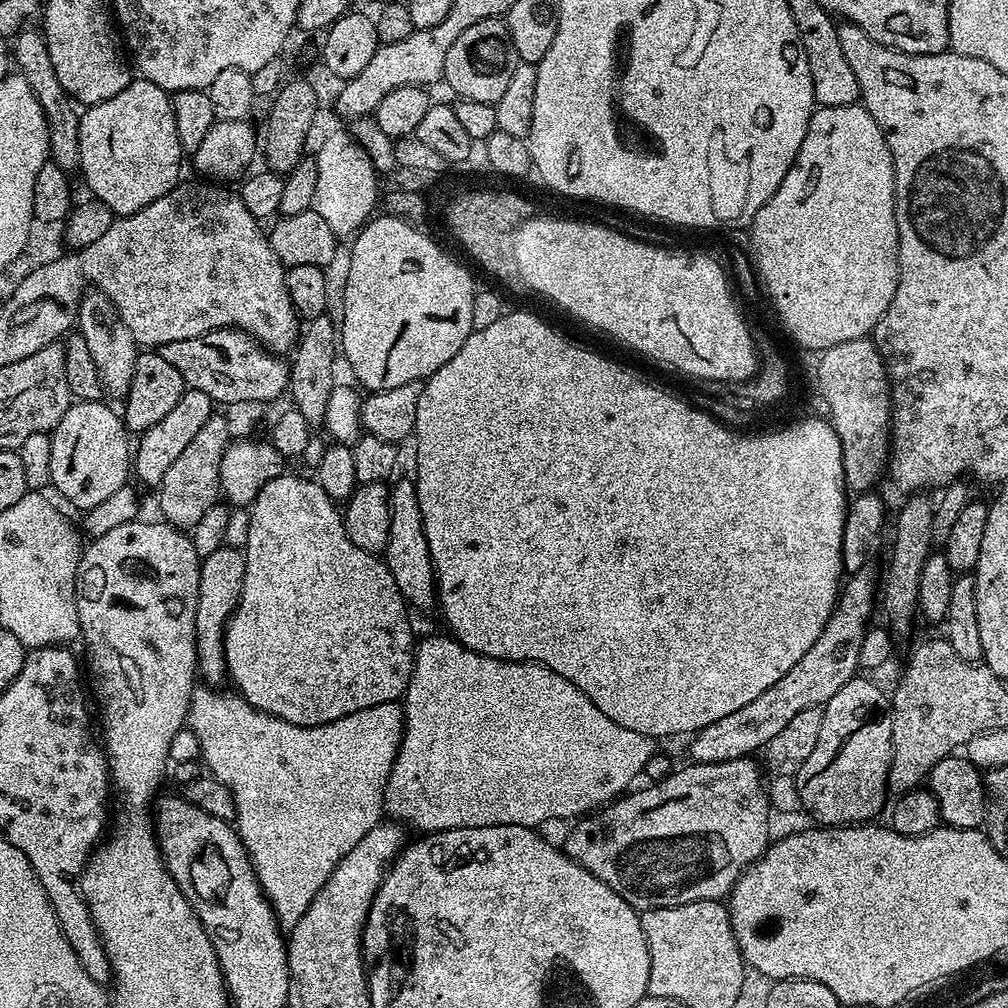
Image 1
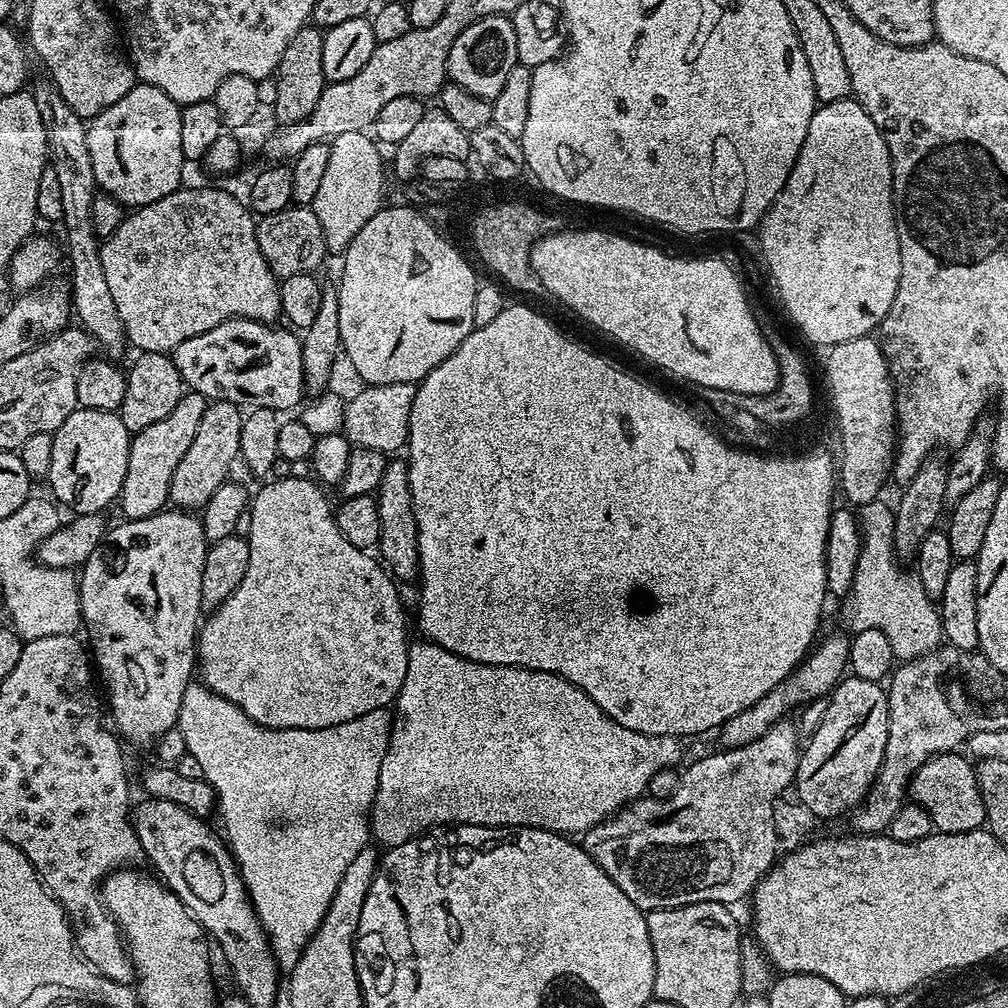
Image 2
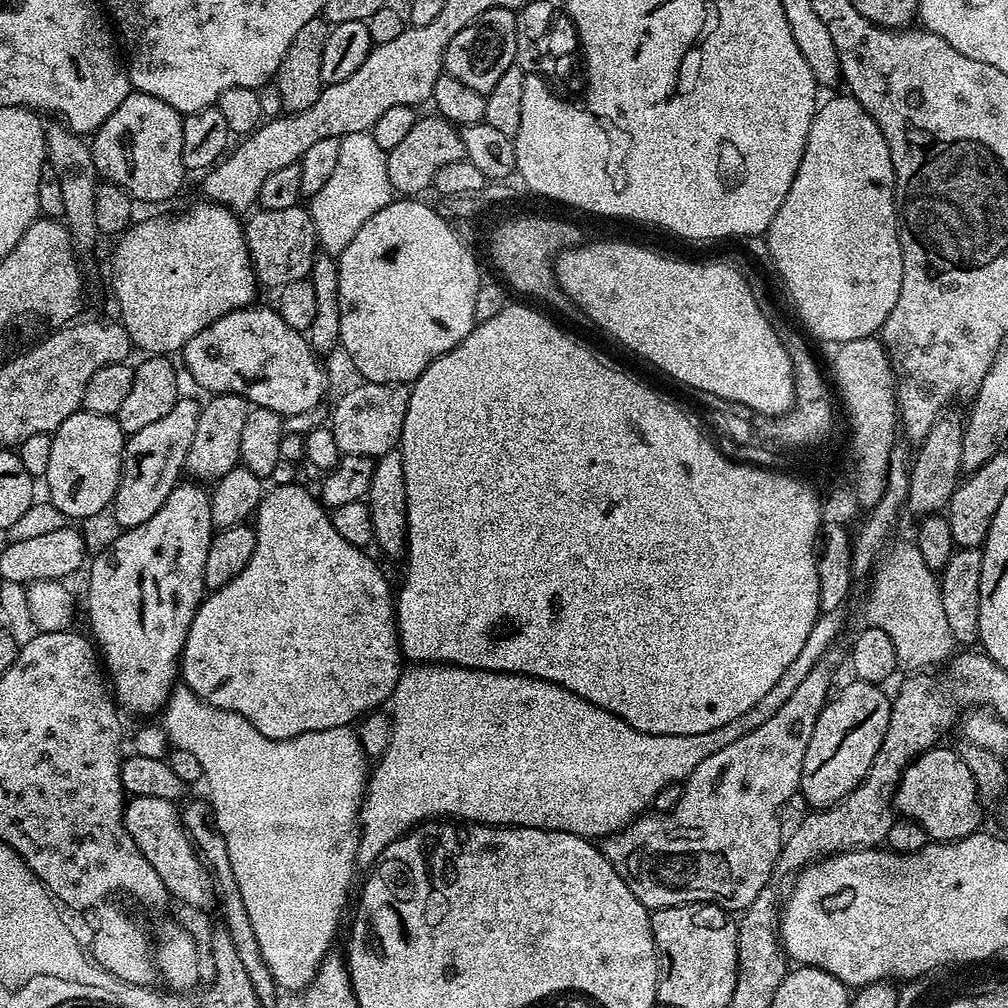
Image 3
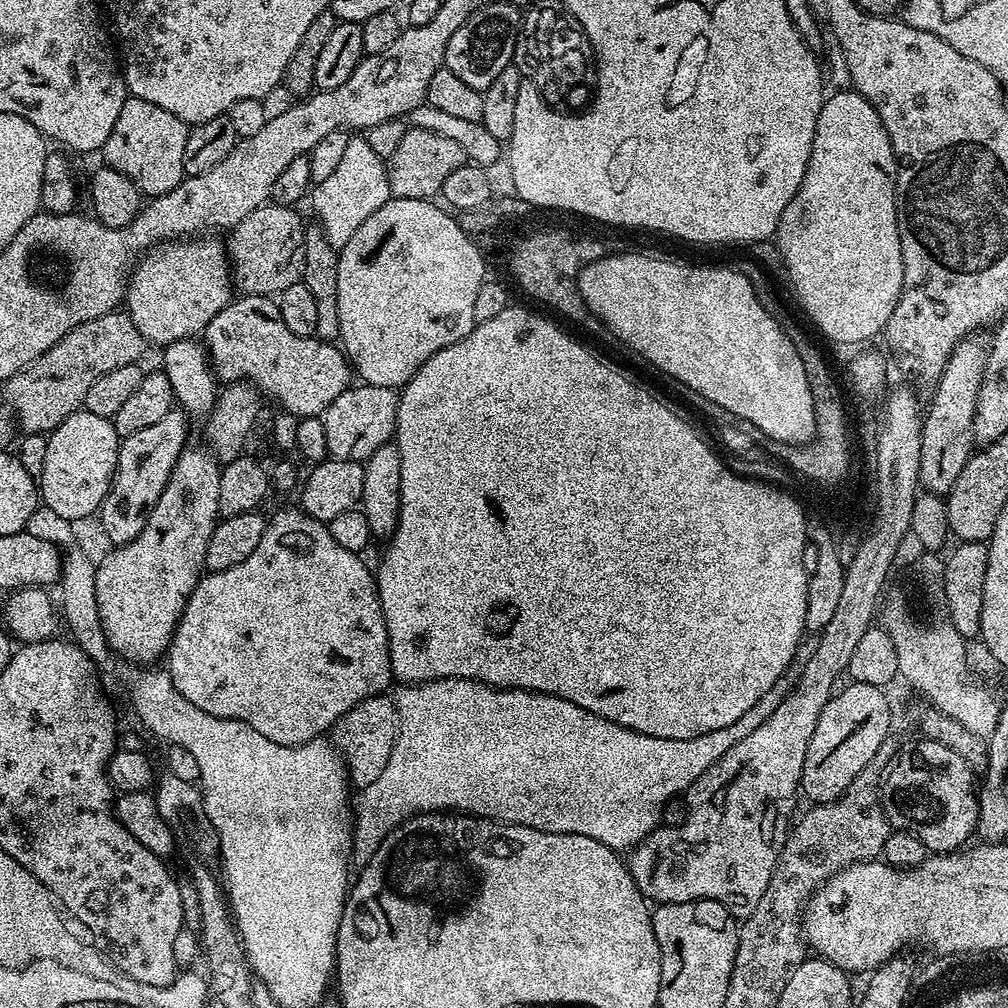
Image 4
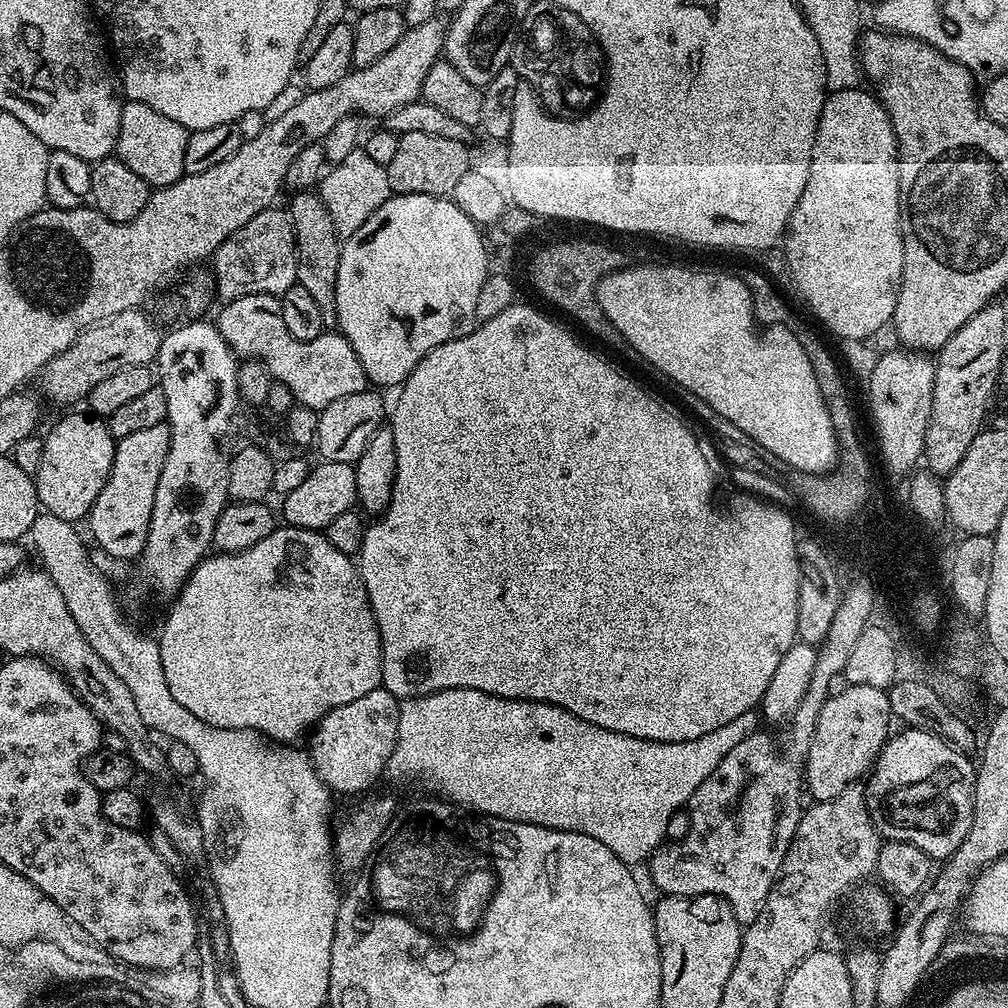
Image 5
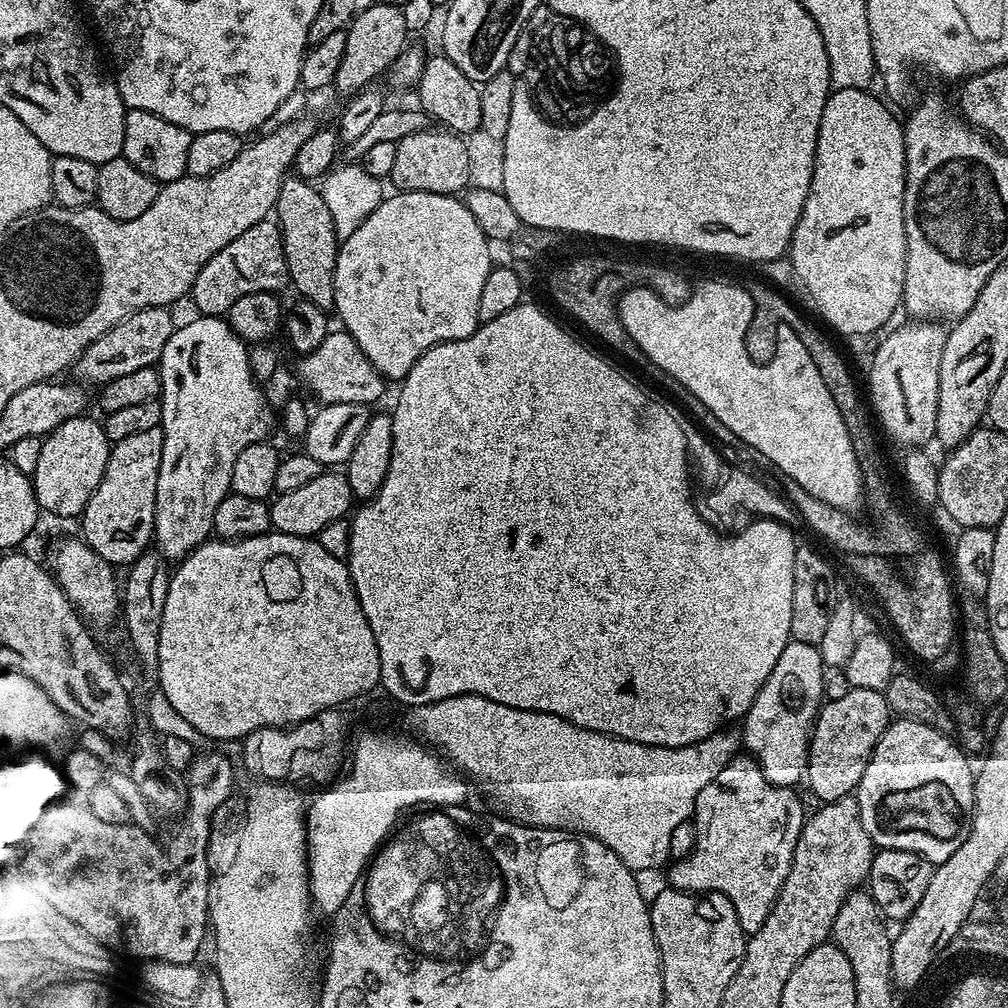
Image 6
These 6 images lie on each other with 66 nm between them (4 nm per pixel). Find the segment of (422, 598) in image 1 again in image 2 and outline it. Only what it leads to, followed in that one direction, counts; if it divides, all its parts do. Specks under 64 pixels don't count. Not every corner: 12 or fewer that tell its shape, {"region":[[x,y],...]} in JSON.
{"region":[[389,459],[374,495],[379,559],[397,581],[420,571],[407,459]]}

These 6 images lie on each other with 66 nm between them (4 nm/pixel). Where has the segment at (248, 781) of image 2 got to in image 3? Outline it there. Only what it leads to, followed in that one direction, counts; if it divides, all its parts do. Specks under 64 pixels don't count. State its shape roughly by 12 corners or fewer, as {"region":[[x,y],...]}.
{"region":[[182,682],[169,741],[277,989],[348,904],[370,760],[351,727],[266,738]]}

